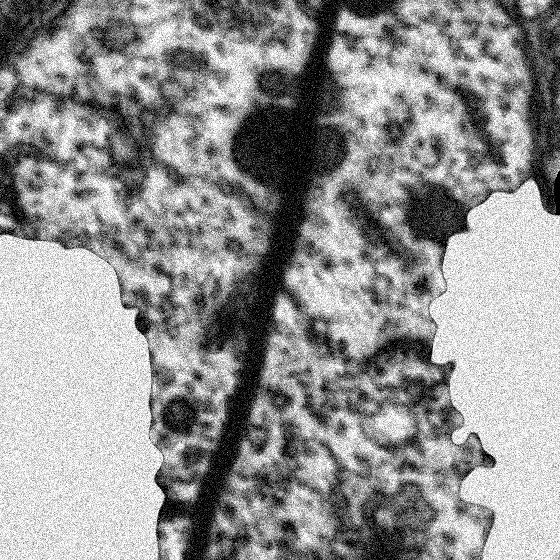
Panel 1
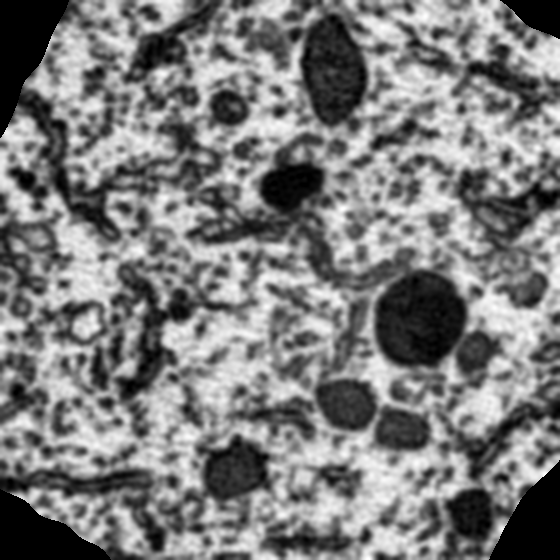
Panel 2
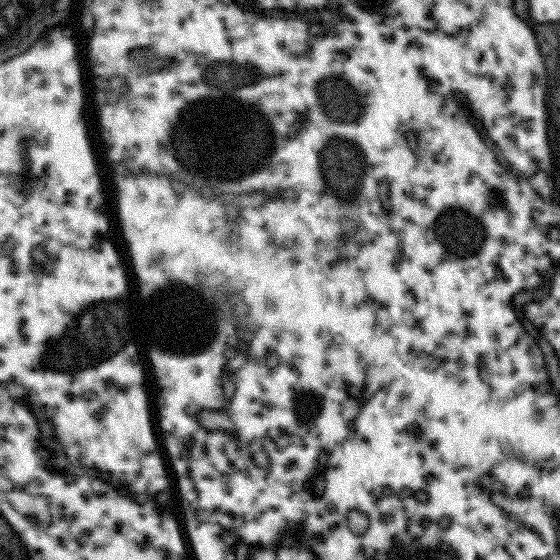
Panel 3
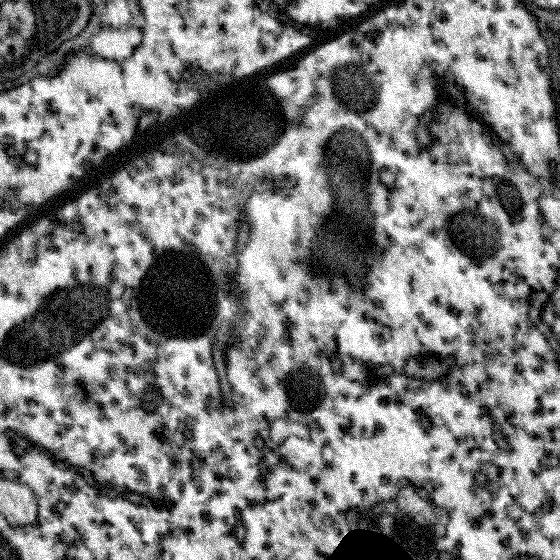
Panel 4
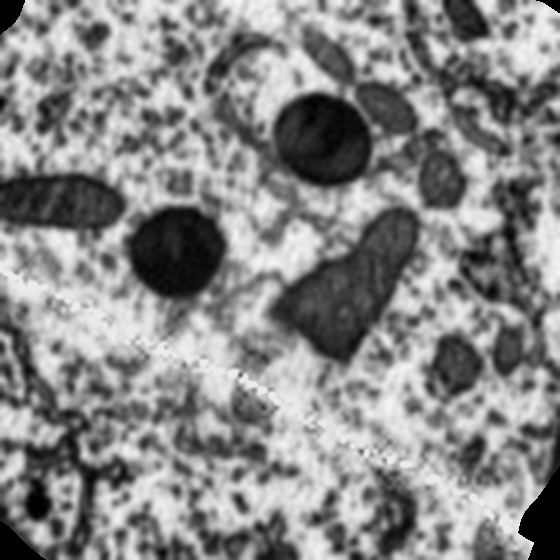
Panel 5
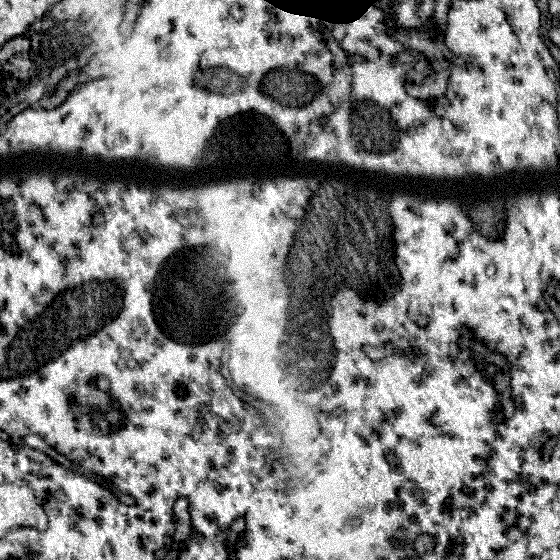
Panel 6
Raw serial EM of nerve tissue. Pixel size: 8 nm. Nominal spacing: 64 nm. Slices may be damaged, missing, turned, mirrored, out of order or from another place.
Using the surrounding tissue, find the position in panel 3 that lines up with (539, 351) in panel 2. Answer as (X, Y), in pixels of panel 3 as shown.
(185, 20)

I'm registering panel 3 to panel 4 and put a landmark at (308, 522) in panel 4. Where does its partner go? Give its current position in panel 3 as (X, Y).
(311, 532)

